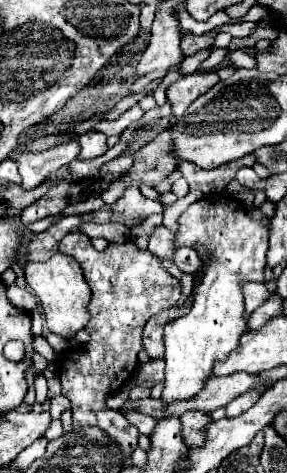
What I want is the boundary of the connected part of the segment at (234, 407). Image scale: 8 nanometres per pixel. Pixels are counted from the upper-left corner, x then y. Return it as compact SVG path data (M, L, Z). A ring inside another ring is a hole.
M247 392L247 394L237 396L235 400L231 400L231 402L225 406L225 418L235 418L235 416L243 414L243 412L249 410L257 400L259 400L259 394L257 394L257 392Z

